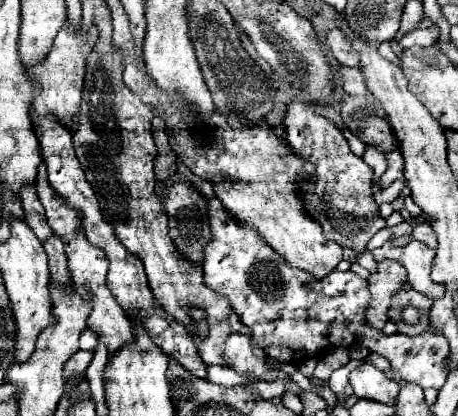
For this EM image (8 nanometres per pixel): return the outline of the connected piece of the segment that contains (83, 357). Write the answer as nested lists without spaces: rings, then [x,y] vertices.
[[[79,350],[77,354],[73,354],[73,358],[69,358],[69,362],[65,364],[65,386],[69,386],[69,382],[81,382],[81,378],[85,378],[85,370],[93,354],[95,350]]]

